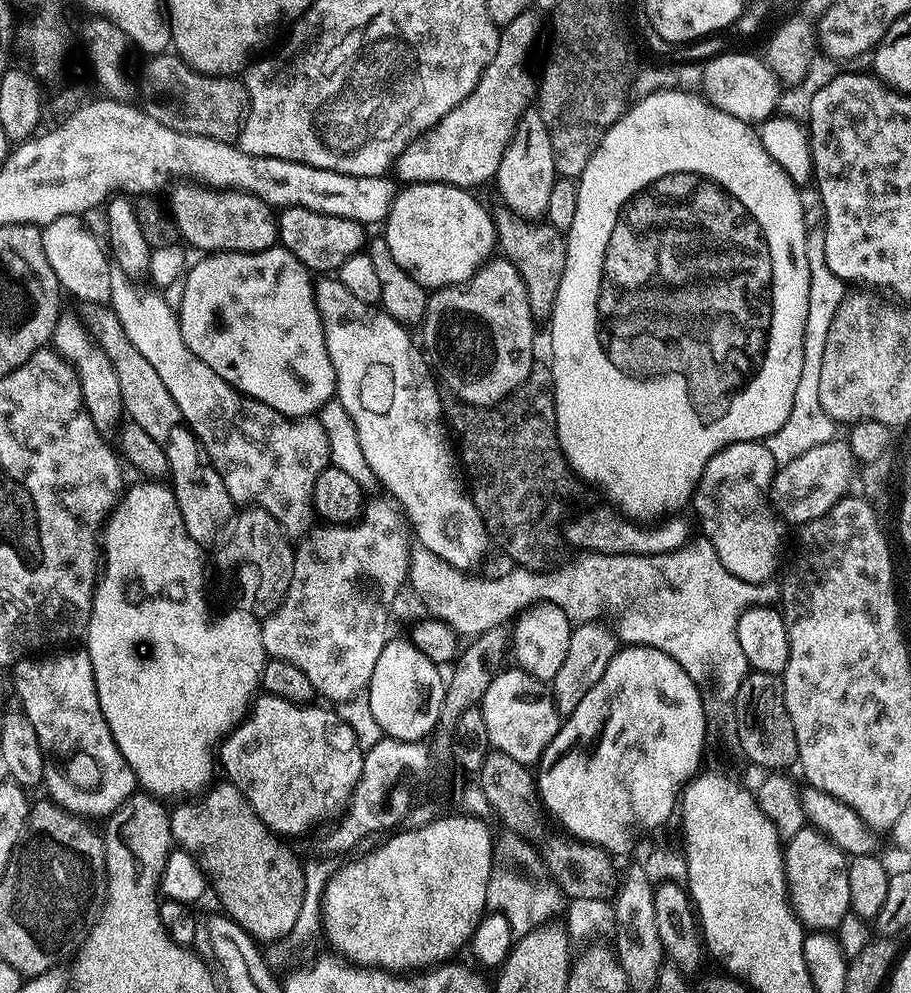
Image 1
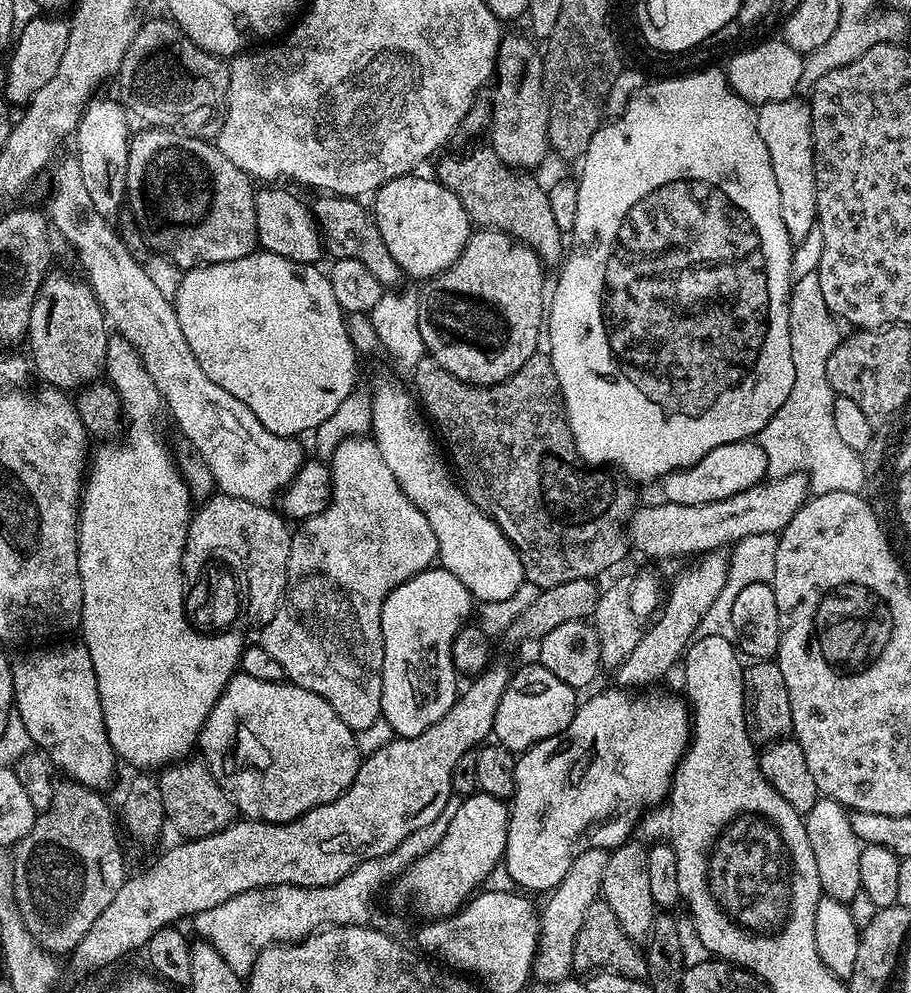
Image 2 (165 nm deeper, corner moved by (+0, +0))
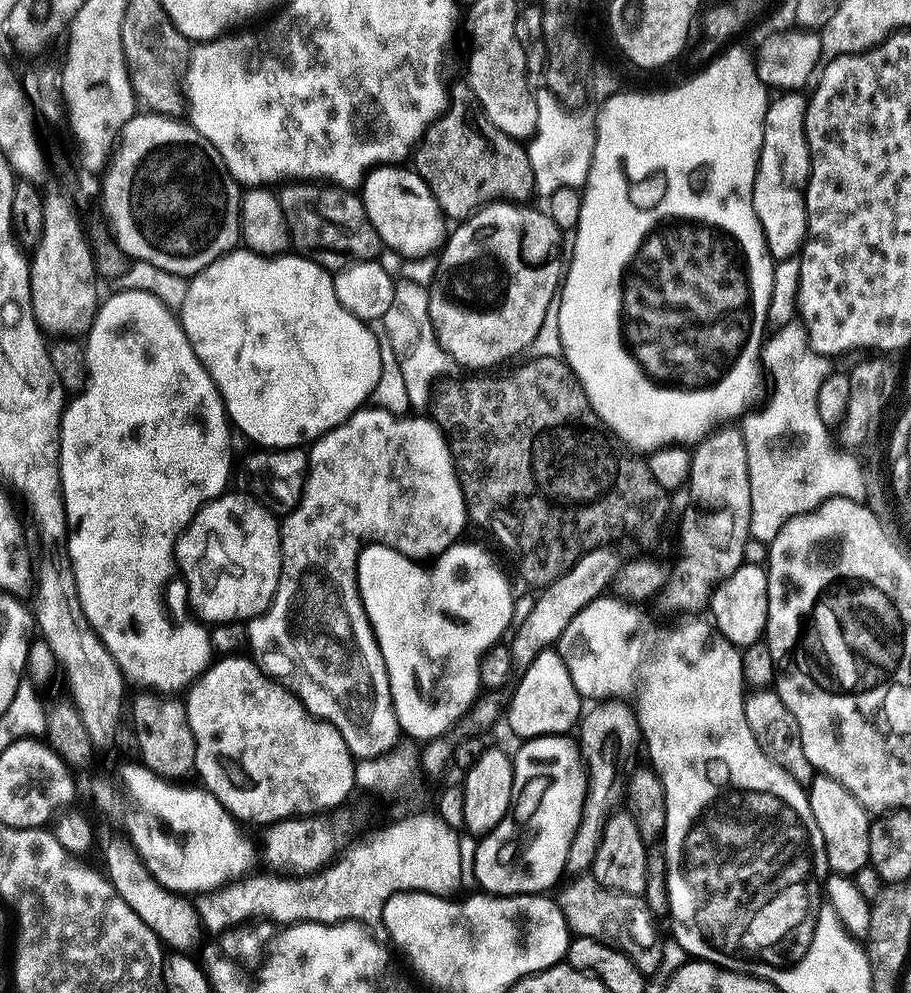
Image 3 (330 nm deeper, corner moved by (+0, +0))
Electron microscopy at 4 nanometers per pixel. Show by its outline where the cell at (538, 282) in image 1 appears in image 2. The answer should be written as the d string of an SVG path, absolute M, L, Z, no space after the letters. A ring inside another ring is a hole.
M491 146L476 148L473 152L468 152L465 156L448 156L434 172L435 179L441 184L445 184L448 189L455 194L458 202L466 210L468 219L473 225L480 228L499 228L501 232L508 236L513 236L515 240L520 240L528 248L535 250L540 255L540 263L545 266L551 264L559 265L566 256L566 240L562 235L558 222L554 222L554 213L550 211L550 198L547 187L535 180L533 173L528 170L513 170Z

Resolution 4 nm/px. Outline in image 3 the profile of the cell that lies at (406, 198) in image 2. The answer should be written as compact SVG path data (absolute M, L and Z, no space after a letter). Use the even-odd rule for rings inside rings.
M381 166L365 176L362 199L366 214L385 249L393 248L400 258L431 257L446 239L446 217L430 194L430 186L411 167L404 167L408 166Z

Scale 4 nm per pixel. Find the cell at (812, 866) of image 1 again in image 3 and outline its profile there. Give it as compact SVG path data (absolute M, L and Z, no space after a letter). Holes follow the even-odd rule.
M813 775L807 794L814 822L818 822L818 830L822 830L829 869L838 876L855 877L858 870L869 867L869 812L858 802L858 798L854 798L854 794L850 794L850 790L846 790L846 786L834 782L834 778L829 776Z

